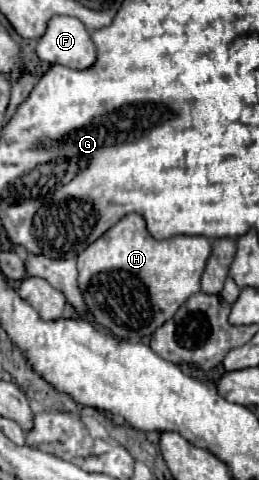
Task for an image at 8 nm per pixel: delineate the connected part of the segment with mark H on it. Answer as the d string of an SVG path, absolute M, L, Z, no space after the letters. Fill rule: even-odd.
M139 214L123 216L77 256L79 286L95 320L123 340L147 340L179 306L199 292L199 280L211 254L205 236L155 240Z

